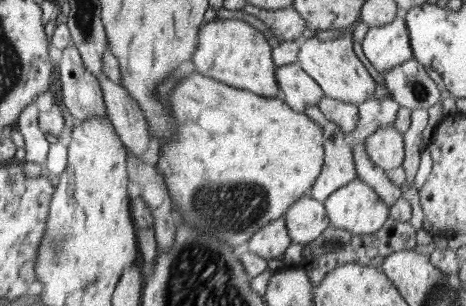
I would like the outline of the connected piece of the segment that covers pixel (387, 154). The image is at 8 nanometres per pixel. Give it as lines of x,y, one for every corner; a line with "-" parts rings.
394,125
373,132
364,143
369,159
381,169
390,170
402,165
406,145
404,135

